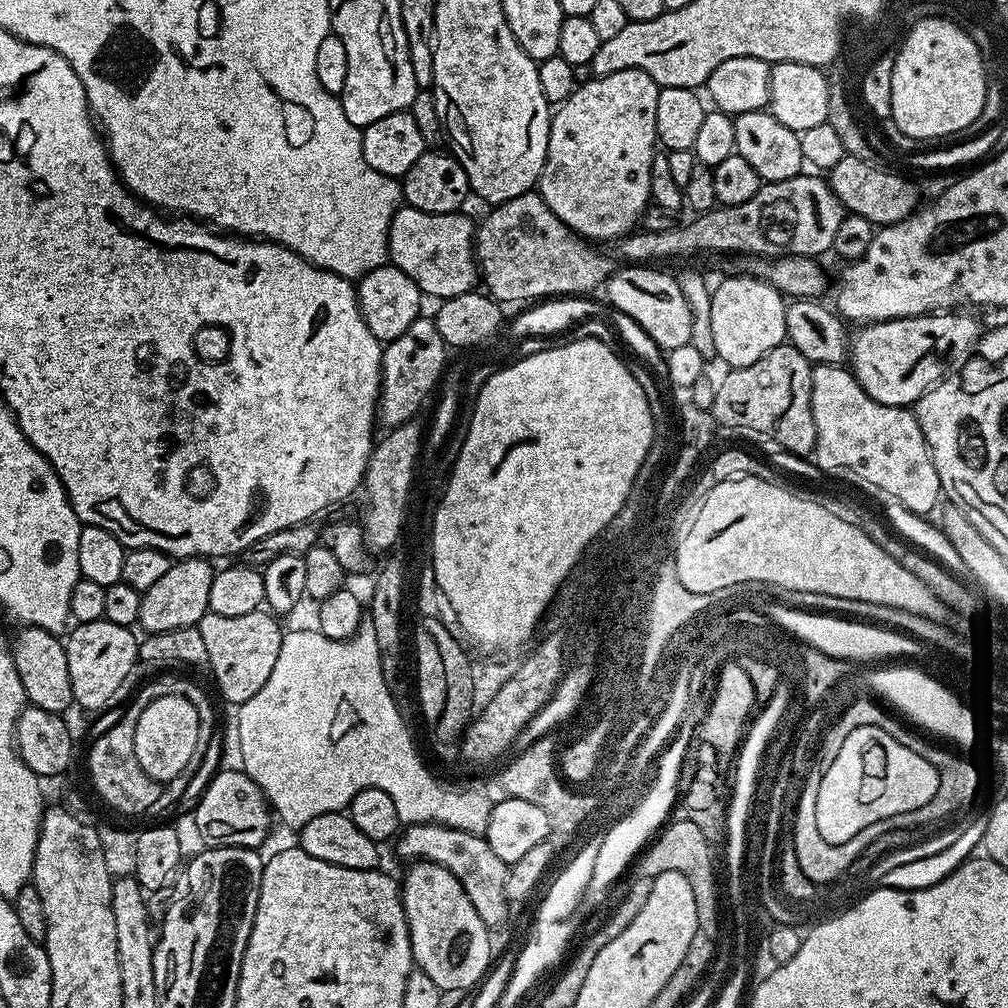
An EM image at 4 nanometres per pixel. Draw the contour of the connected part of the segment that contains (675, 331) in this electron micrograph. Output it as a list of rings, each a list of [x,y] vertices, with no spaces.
[[[624,266],[613,272],[606,285],[608,300],[620,316],[629,315],[661,350],[686,346],[691,338],[690,306],[679,289],[677,277],[656,268],[659,267]]]

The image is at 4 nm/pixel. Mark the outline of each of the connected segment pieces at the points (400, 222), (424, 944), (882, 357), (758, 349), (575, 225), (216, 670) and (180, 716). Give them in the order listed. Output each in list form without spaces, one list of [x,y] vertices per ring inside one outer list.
[[[401,206],[394,214],[394,218],[388,227],[388,258],[391,264],[402,274],[406,274],[420,287],[425,297],[437,296],[437,301],[443,302],[454,298],[458,294],[466,294],[473,291],[478,284],[478,265],[474,259],[474,220],[464,216],[463,211],[423,212],[417,208]]]
[[[415,861],[404,880],[402,879],[401,896],[404,912],[407,914],[408,929],[411,932],[411,952],[417,969],[430,976],[435,986],[443,991],[472,990],[484,980],[490,965],[493,963],[492,944],[488,941],[489,925],[478,918],[474,904],[467,898],[462,884],[454,874],[444,867],[428,861]]]
[[[952,310],[943,314],[911,316],[897,320],[880,320],[876,324],[864,324],[857,332],[853,331],[848,345],[850,371],[856,381],[874,398],[874,402],[882,402],[886,406],[902,408],[915,405],[930,389],[945,379],[947,368],[959,369],[965,362],[972,359],[978,348],[982,335],[982,327],[972,316],[955,316]]]
[[[728,274],[720,285],[711,289],[711,294],[711,333],[718,357],[728,363],[729,369],[750,366],[750,362],[758,362],[762,354],[785,343],[786,300],[765,280],[747,274]]]
[[[635,68],[634,70],[618,70],[618,74],[606,74],[605,76],[592,76],[588,81],[581,83],[573,92],[570,99],[564,101],[551,113],[552,125],[550,126],[550,135],[548,135],[548,149],[546,150],[546,162],[544,169],[540,172],[538,181],[538,191],[542,199],[546,202],[546,206],[550,206],[550,210],[554,210],[557,218],[571,228],[577,236],[587,238],[592,242],[600,242],[596,240],[609,240],[615,242],[631,233],[633,229],[641,223],[641,216],[645,208],[652,199],[652,191],[650,190],[650,170],[652,169],[652,158],[658,148],[656,139],[656,111],[658,110],[658,94],[660,93],[660,85],[654,82],[654,78],[650,78],[650,74],[646,74],[642,70]]]
[[[257,610],[250,614],[238,614],[238,618],[226,618],[226,614],[207,612],[199,622],[202,639],[206,642],[208,668],[216,679],[216,688],[233,706],[246,703],[262,686],[274,670],[278,650],[282,646],[284,632],[268,610]]]
[[[187,697],[154,698],[146,710],[142,710],[142,718],[138,718],[138,726],[134,729],[134,754],[138,758],[138,766],[142,766],[150,778],[161,782],[170,781],[182,774],[197,745],[198,724],[198,710]]]

